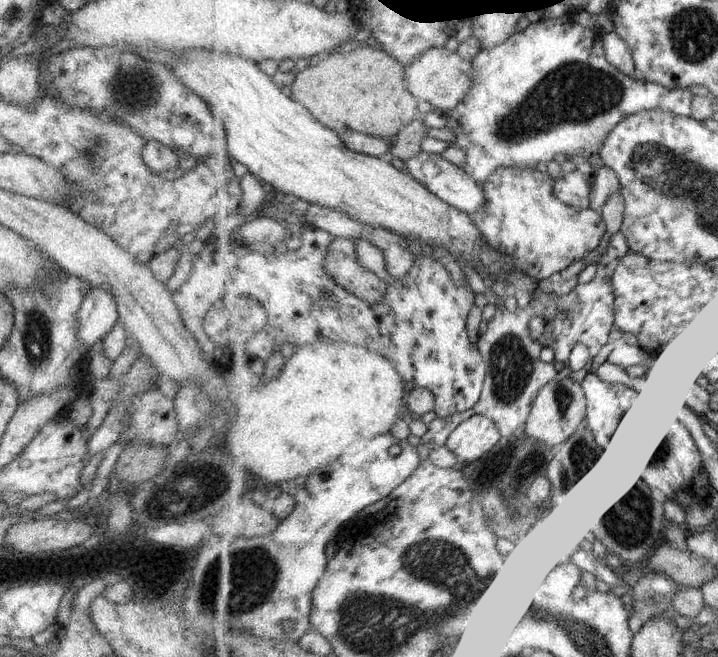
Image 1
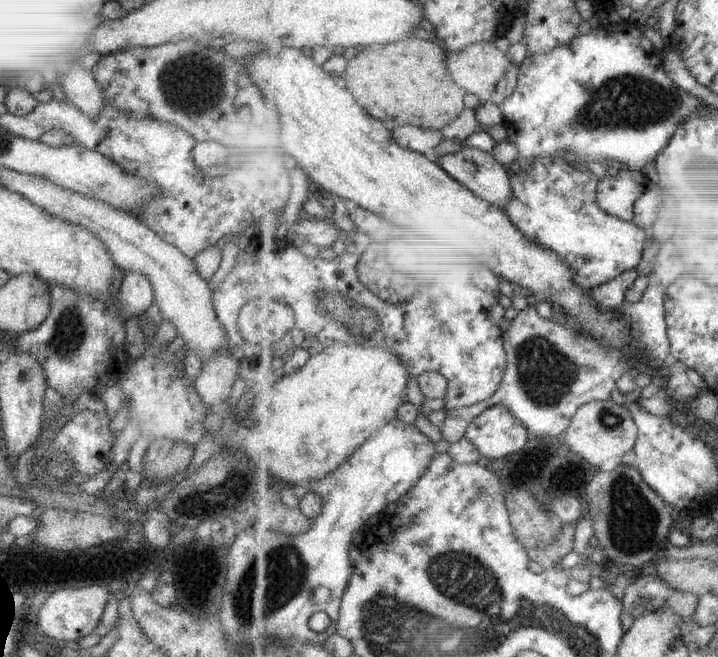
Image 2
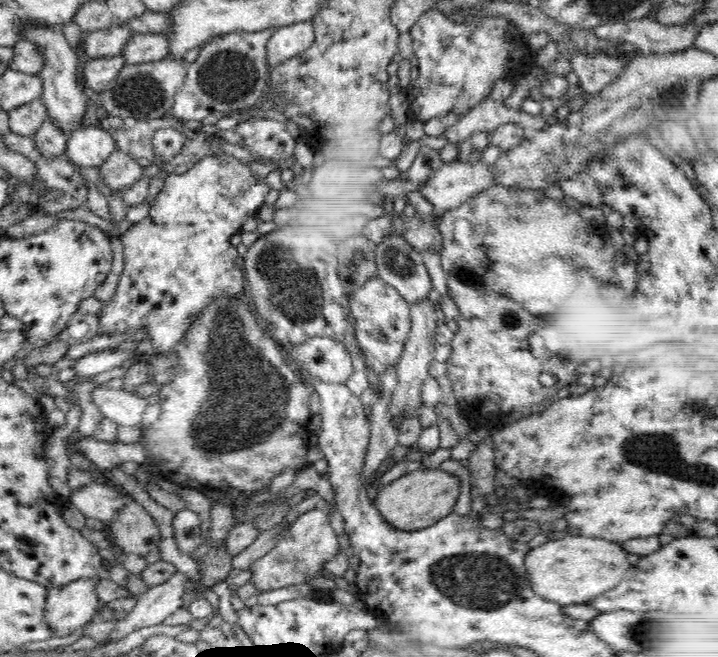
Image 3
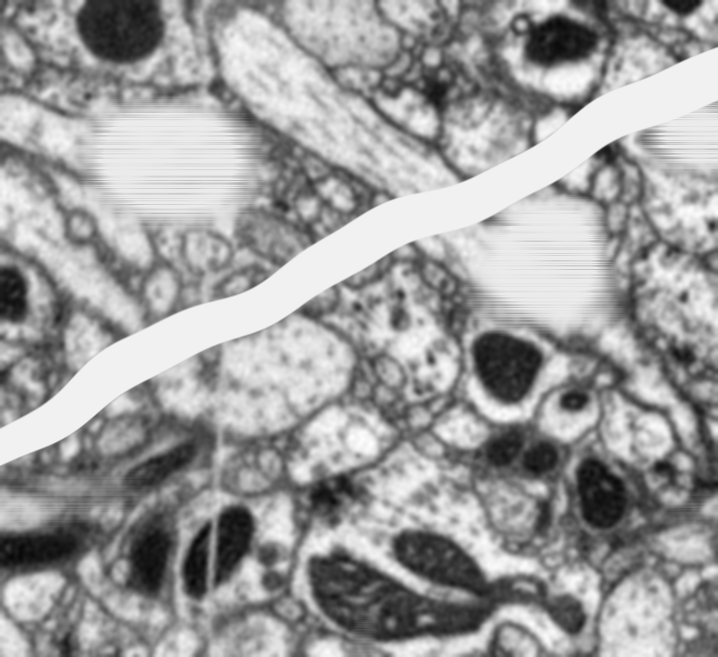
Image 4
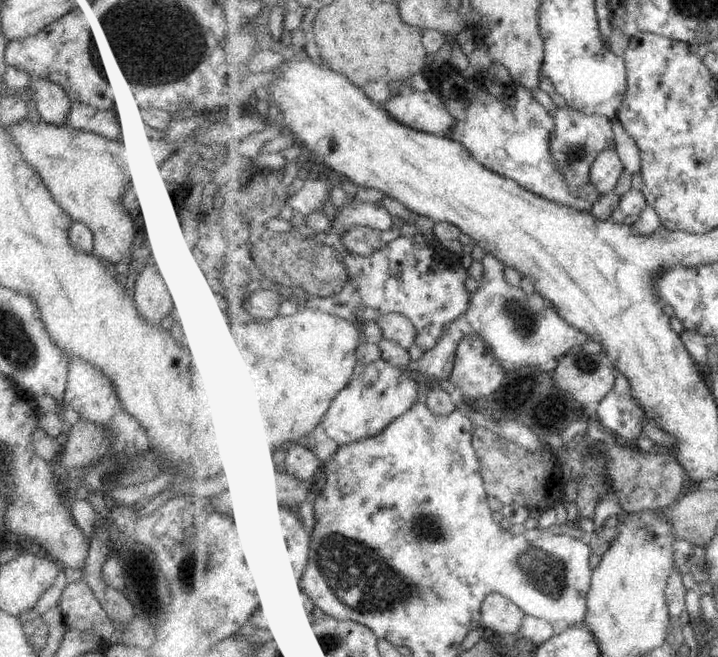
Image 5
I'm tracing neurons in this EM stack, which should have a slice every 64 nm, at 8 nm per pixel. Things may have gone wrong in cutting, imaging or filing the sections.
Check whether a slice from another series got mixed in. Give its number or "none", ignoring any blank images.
3

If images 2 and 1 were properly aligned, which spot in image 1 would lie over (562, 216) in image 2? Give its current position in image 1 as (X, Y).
(522, 210)

